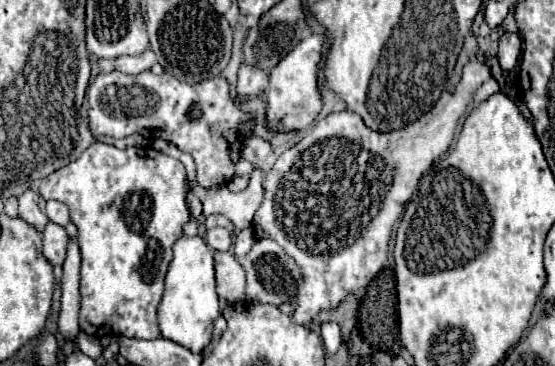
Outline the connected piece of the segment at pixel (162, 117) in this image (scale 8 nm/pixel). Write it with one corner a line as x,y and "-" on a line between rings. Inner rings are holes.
149,70
137,76
123,72
101,72
89,86
87,96
89,130
93,134
107,134
113,138
123,138
129,134
141,134
143,138
163,138
193,156
201,186
211,188
233,180
235,164
241,152
239,124
247,122
249,116
243,114
243,110
229,96
229,84
223,76
191,86
171,76
171,72
161,76
-
191,104
195,104
201,112
201,116
195,120
189,120
187,116

